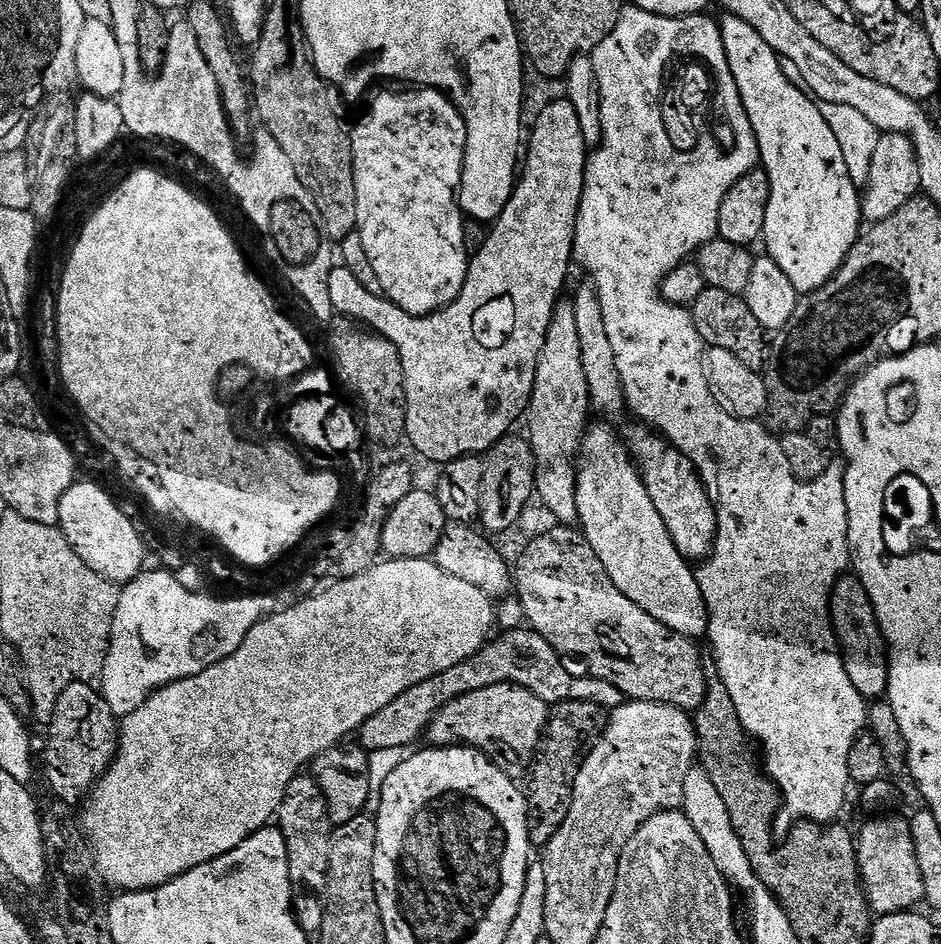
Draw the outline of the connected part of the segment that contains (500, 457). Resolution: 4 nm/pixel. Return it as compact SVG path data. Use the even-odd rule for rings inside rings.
M509 434L488 449L484 460L484 477L482 486L484 493L480 499L479 523L483 531L508 532L520 520L524 507L534 500L536 487L536 459L532 453L532 445L527 439L524 440L517 434Z

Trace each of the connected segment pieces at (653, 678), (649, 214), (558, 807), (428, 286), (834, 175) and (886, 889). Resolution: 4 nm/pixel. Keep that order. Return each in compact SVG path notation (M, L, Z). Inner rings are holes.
M572 526L552 527L556 528L529 542L528 549L520 556L520 565L514 568L514 588L517 593L520 591L520 604L528 615L527 623L531 631L546 638L552 649L565 657L577 656L585 660L591 675L618 686L618 690L622 690L628 700L673 704L675 708L682 708L689 714L695 713L702 706L708 690L700 661L702 652L696 649L697 641L672 632L662 626L658 618L646 614L642 606L630 602L630 598L626 598L626 594L614 586L610 574L606 574L606 566L602 566L598 554L594 554L583 531Z
M626 6L618 18L618 26L602 38L596 48L594 59L596 62L596 80L600 84L600 105L602 106L602 138L598 147L588 157L588 169L584 172L584 189L580 199L580 213L576 219L576 247L574 260L581 264L590 275L590 283L595 286L598 300L602 302L602 316L606 318L606 335L610 338L610 347L614 349L614 362L618 362L618 374L624 383L624 402L627 411L636 415L637 421L663 436L668 443L673 444L678 451L686 454L690 462L696 467L700 481L708 487L708 496L712 505L716 507L716 542L712 546L710 555L695 569L696 581L702 590L702 598L708 607L708 634L712 640L710 654L716 659L722 682L726 682L726 690L730 690L730 698L734 698L734 706L738 710L738 718L753 741L760 740L762 749L762 764L767 775L771 776L777 788L782 793L782 807L776 816L775 831L787 834L792 831L797 822L815 822L827 824L835 821L836 816L844 808L844 799L848 796L850 781L848 779L848 759L850 746L865 731L868 723L869 701L858 690L854 690L854 682L850 682L850 674L844 669L844 657L840 650L840 641L836 638L836 630L832 626L832 592L836 583L850 568L852 557L851 548L846 546L846 486L843 471L829 470L816 480L800 480L790 470L790 462L786 462L786 454L782 450L780 440L760 420L739 420L732 416L716 400L712 388L708 385L706 371L706 345L698 330L694 326L694 318L687 307L672 304L660 293L662 282L670 270L695 257L706 242L717 239L718 210L722 210L722 202L730 190L730 186L704 162L708 152L692 152L692 108L704 108L704 88L706 88L706 70L704 64L698 62L688 54L680 52L704 52L704 40L700 28L692 26L690 16L659 16L650 14L646 10L635 6ZM684 152L692 152L692 170L708 170L712 176L684 176Z
M567 700L551 709L548 727L540 737L536 758L532 761L526 777L526 799L530 813L528 830L537 845L547 846L554 834L558 834L562 822L566 822L580 767L584 765L584 759L591 754L592 747L602 738L609 715L609 709L581 700Z
M420 86L415 90L408 90L412 92L380 92L372 100L372 105L368 108L368 113L360 120L360 125L355 125L352 128L352 157L354 158L354 194L358 198L358 222L356 223L356 231L360 232L362 236L363 249L366 250L366 255L370 258L370 263L373 266L372 275L375 283L378 285L379 291L390 301L398 306L402 306L402 310L406 310L406 314L414 314L415 316L428 316L432 312L438 312L450 302L454 302L458 298L458 294L462 290L462 286L466 282L466 274L468 273L468 261L470 254L464 245L464 221L466 219L463 212L460 211L460 201L458 199L458 189L460 186L460 179L462 178L462 170L464 169L464 151L466 150L466 138L468 131L466 130L466 122L462 118L462 114L455 108L451 100L444 95L438 88L431 86Z
M731 14L723 18L725 20L721 19L719 26L722 42L726 46L726 58L730 62L730 74L734 74L734 82L738 86L742 106L746 106L750 126L754 126L760 147L760 164L770 178L770 202L766 206L762 244L768 247L765 248L766 255L782 266L782 274L790 278L797 293L807 294L832 279L860 239L862 192L850 178L850 170L846 170L842 146L838 146L834 130L830 130L826 118L822 118L820 104L799 83L796 85L788 81L781 57L768 45L766 38L762 38L762 34L750 26L750 22L744 22L742 18Z
M880 814L858 832L856 842L856 857L860 863L860 876L864 879L864 893L868 895L868 904L877 917L894 914L895 912L907 912L915 909L916 903L924 900L924 882L922 870L916 857L916 846L912 837L912 825L907 819L896 816L897 814Z

